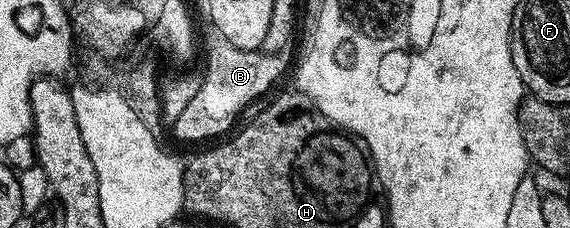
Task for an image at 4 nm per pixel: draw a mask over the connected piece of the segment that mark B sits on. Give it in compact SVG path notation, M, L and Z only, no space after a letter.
M213 37L209 43L209 64L203 70L202 87L195 97L191 98L187 107L180 113L177 120L171 123L173 135L177 139L182 139L185 143L201 143L204 139L216 140L224 136L229 126L237 119L237 114L244 109L248 103L253 103L281 74L285 71L284 54L266 54L265 51L258 49L256 51L244 51L239 49L233 43L228 43L226 39Z

